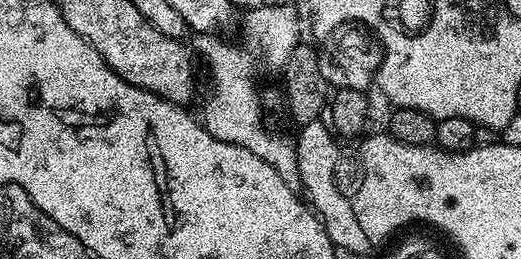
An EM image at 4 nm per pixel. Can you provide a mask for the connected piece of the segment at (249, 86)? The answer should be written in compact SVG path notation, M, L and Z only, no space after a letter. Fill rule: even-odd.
M207 33L200 34L195 39L194 52L206 57L215 91L205 107L204 115L201 115L201 121L208 133L219 141L239 145L256 153L257 157L277 169L289 189L298 192L301 185L294 140L290 136L274 136L263 128L263 109L259 105L250 53L241 47L214 41L215 37Z

